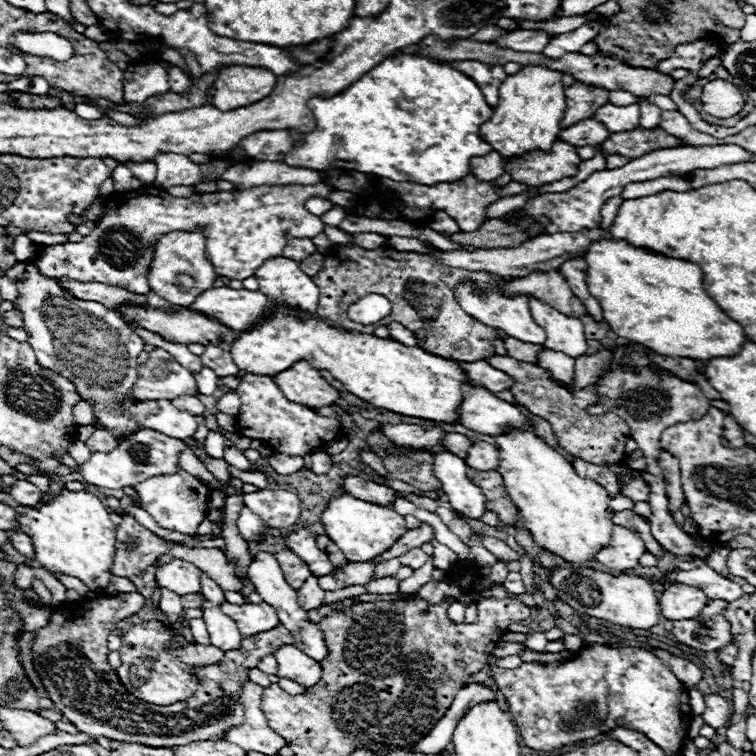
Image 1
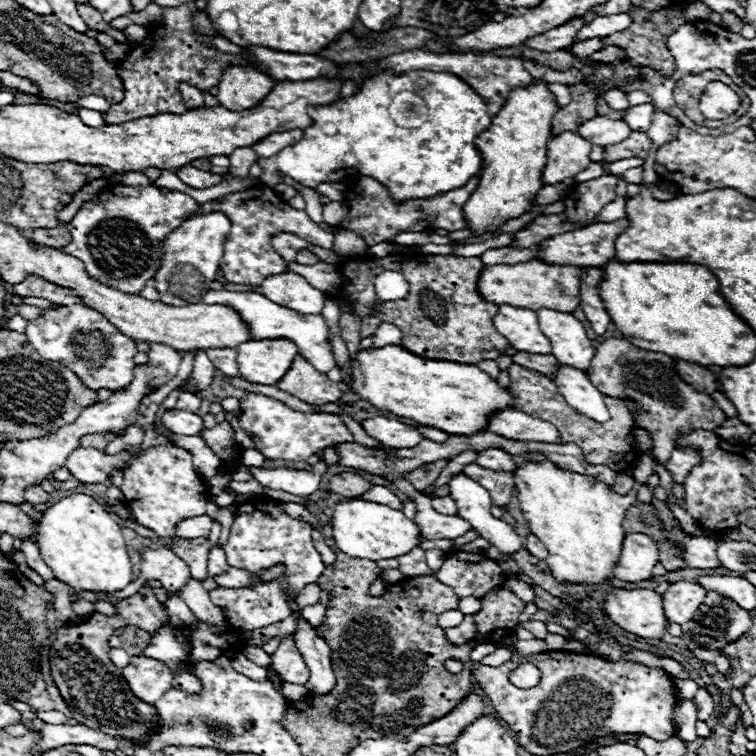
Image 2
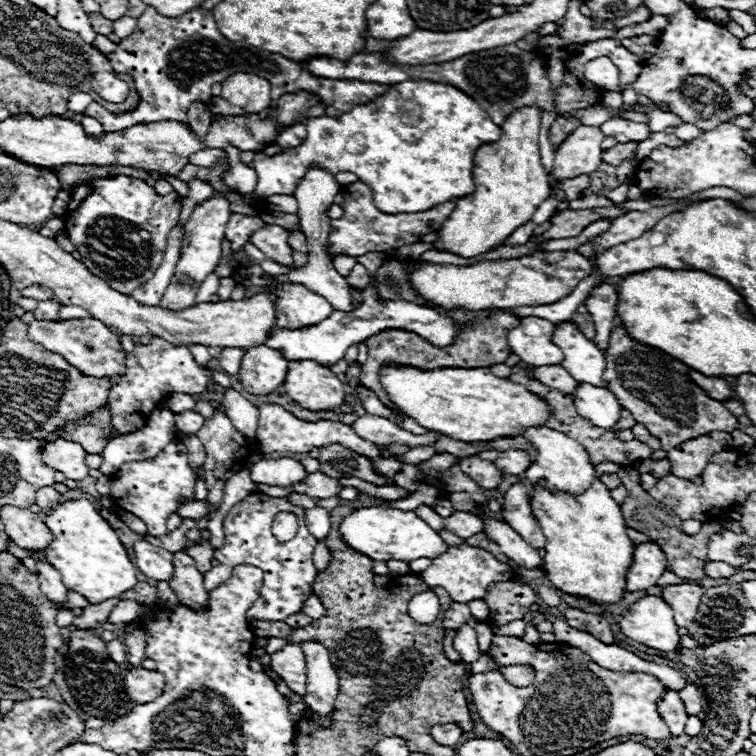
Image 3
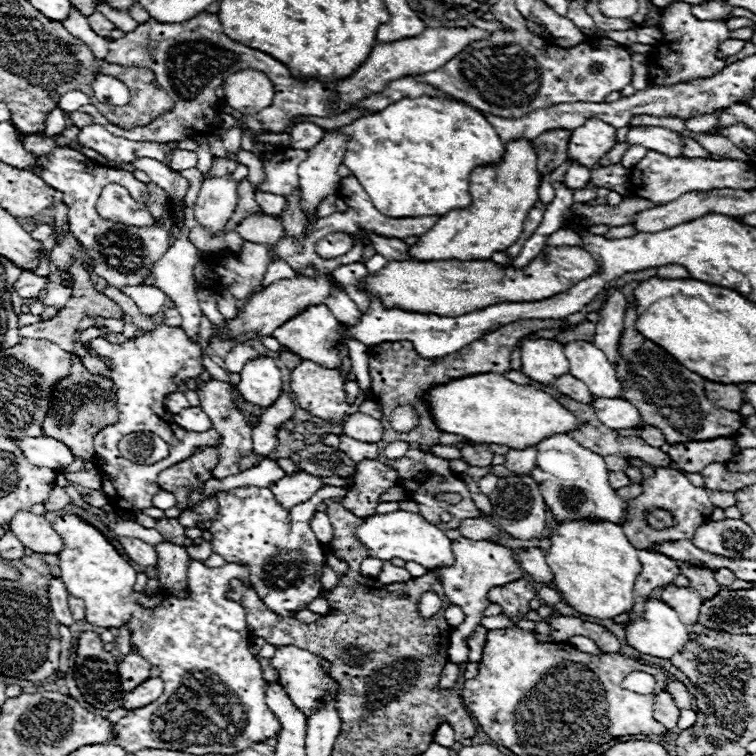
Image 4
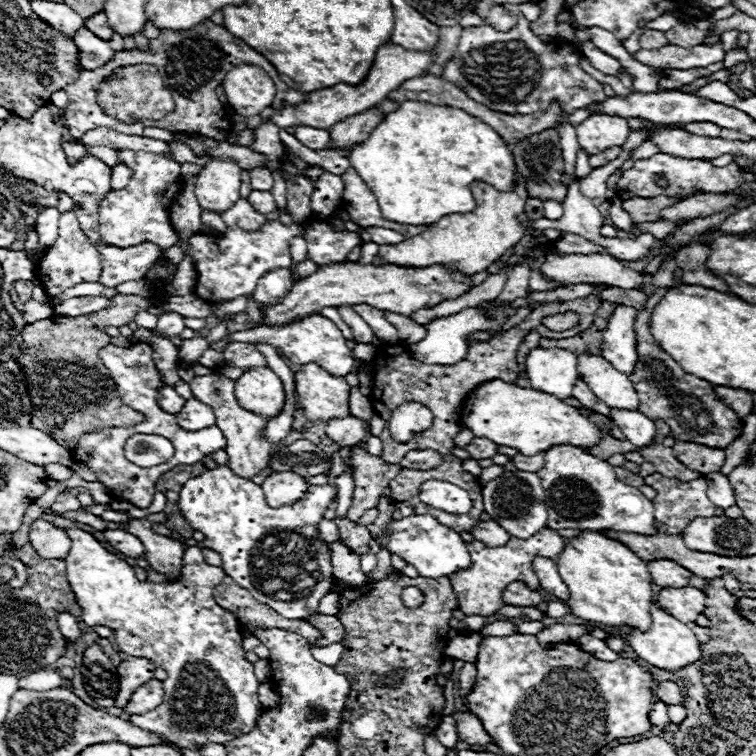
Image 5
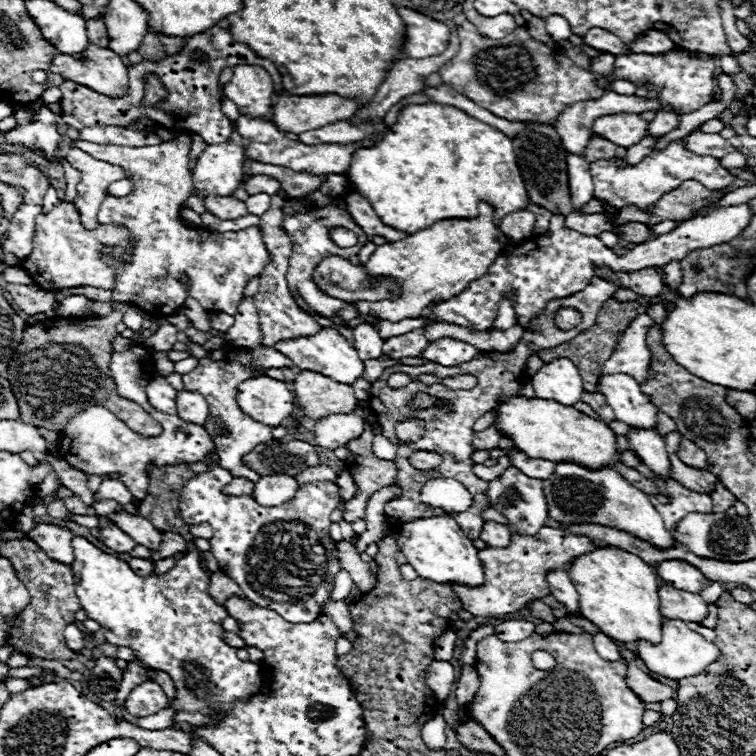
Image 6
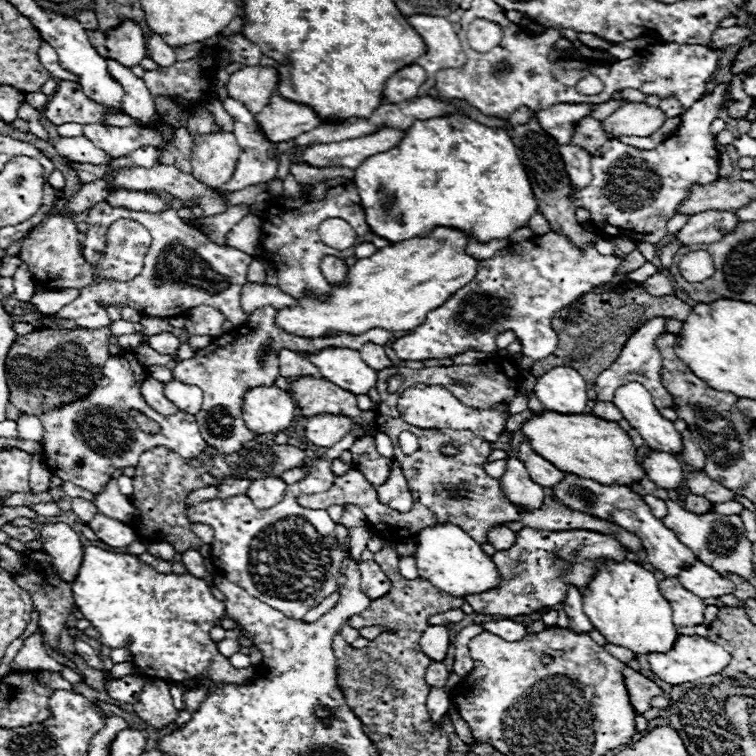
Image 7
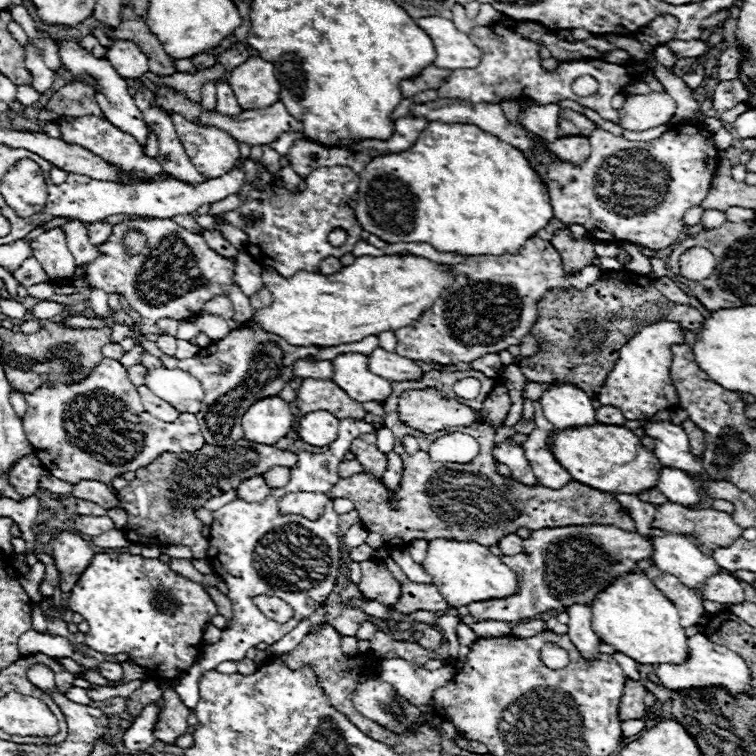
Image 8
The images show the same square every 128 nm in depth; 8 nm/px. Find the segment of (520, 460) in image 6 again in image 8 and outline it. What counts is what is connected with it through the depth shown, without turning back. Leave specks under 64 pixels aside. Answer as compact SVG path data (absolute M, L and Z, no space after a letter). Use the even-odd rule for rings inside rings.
M534 402L534 408L536 408L536 418L534 418L536 428L526 438L524 452L526 452L526 458L532 466L532 472L536 474L538 482L546 488L558 490L558 488L564 488L568 482L572 482L572 476L556 462L556 458L552 456L552 452L546 446L548 432L554 430L554 426L544 418L538 402Z

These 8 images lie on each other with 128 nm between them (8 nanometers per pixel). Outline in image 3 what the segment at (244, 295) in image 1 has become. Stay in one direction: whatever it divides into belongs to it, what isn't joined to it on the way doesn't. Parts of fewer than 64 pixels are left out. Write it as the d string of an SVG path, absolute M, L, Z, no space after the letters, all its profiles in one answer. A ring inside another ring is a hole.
M372 284L368 288L362 290L364 296L364 304L354 310L354 312L340 312L334 310L324 322L318 322L318 326L306 326L304 330L280 330L280 328L272 328L268 338L266 338L266 346L270 348L282 348L284 356L288 360L300 360L300 358L312 358L312 362L320 362L320 366L328 366L332 368L338 360L344 358L348 346L352 344L360 344L366 338L370 338L372 334L378 334L380 330L386 328L402 328L402 330L410 330L420 334L422 338L430 340L436 346L450 346L456 338L456 328L452 324L450 318L444 318L440 314L436 314L430 308L424 306L416 306L410 302L382 302L376 300L374 296L374 288Z

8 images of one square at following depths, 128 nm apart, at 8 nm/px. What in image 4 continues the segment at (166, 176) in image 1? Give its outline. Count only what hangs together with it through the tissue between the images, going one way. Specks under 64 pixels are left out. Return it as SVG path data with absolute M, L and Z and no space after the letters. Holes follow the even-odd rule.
M182 222L180 224L180 230L178 230L178 236L176 236L176 242L168 248L168 252L156 262L156 266L152 268L152 278L154 282L170 296L170 300L178 306L180 314L182 314L182 330L188 334L188 338L192 338L192 342L200 344L198 340L198 326L200 326L200 318L202 318L202 312L200 312L200 306L198 306L198 296L196 296L196 284L194 284L194 278L192 278L192 268L200 262L200 250L192 244L190 240L190 230L188 226Z

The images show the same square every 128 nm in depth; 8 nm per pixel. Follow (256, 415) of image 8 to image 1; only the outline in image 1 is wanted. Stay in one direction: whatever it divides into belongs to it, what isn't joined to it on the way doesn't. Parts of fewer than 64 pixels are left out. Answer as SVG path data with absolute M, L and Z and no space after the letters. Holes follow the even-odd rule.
M278 304L270 318L240 332L236 342L232 342L232 360L240 370L252 374L272 376L288 370L288 366L300 362L300 358L312 362L316 370L328 370L350 394L356 394L376 408L436 422L458 422L456 408L462 402L460 384L470 382L452 360L428 354L422 348L404 346L390 338L334 328L322 318L304 314L288 304Z

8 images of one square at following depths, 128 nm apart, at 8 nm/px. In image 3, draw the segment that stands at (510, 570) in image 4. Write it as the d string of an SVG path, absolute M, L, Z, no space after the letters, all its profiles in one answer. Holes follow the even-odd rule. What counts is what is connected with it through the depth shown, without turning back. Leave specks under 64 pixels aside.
M462 544L462 546L450 546L440 558L436 558L424 572L418 574L420 578L424 578L424 582L428 582L430 586L442 586L444 590L448 590L450 598L454 602L470 602L470 600L480 600L486 594L488 584L492 582L504 582L504 580L512 580L514 576L510 576L510 566L498 562L490 552L470 546L470 544ZM470 618L462 628L458 628L458 634L454 638L454 648L458 650L458 654L462 656L464 662L474 662L482 654L478 648L478 642L476 642L474 626L476 626L476 620Z

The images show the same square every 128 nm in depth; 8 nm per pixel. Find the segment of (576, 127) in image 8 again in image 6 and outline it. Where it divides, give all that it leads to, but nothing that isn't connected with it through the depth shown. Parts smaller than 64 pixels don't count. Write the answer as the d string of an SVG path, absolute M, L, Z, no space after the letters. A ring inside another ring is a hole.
M590 138L586 150L584 150L584 160L586 162L596 162L596 160L608 160L608 158L614 158L616 156L616 144L612 142L606 142L602 138Z

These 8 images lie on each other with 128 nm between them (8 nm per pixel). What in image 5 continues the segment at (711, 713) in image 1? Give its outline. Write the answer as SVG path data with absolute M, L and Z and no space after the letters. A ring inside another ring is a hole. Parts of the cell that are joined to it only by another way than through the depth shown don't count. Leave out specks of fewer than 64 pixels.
M670 680L660 682L656 686L656 696L666 704L682 704L684 702L684 694L682 694L680 686L676 682L670 682Z

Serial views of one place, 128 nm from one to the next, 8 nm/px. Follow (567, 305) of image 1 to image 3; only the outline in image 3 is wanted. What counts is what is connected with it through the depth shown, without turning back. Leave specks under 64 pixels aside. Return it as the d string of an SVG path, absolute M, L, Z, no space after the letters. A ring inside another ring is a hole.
M558 250L558 252L536 252L532 256L516 260L478 262L472 266L424 264L410 276L410 282L426 300L438 306L486 310L486 308L520 308L520 306L540 306L540 304L558 302L560 298L568 296L570 290L574 290L578 282L590 274L592 274L592 262L588 258L584 258L574 250Z

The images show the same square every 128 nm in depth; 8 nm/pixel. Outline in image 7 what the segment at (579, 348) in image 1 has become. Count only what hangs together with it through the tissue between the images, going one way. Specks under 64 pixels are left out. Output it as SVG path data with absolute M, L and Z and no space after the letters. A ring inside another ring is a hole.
M628 382L620 386L614 394L612 404L624 414L632 428L640 432L648 446L664 452L680 452L682 436L674 430L672 422L662 418L652 402L652 396L638 382Z

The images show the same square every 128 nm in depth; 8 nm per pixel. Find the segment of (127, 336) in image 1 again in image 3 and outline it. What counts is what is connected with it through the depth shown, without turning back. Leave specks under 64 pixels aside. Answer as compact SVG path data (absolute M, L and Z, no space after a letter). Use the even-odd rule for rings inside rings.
M72 318L72 320L34 320L28 326L28 338L40 342L46 350L60 354L68 364L76 366L84 376L114 378L126 374L126 352L120 344L120 336L114 334L96 318ZM184 410L180 414L174 414L174 422L176 422L176 428L180 432L184 432L184 434L196 434L202 428L204 418L198 412Z

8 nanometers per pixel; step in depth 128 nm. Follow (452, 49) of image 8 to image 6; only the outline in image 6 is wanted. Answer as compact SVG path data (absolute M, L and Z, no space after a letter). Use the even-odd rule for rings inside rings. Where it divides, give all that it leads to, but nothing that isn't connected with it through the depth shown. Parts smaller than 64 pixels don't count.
M398 6L398 14L406 26L406 38L404 38L406 56L422 59L438 56L442 54L442 50L446 50L450 42L450 32L444 22L432 20L404 6Z

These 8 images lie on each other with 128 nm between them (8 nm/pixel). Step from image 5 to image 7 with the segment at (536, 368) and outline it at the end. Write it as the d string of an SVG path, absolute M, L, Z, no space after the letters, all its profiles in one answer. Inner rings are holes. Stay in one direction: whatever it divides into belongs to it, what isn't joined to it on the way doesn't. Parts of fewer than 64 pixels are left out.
M558 366L542 374L536 380L534 394L546 410L560 414L582 414L588 402L584 378L570 366Z

